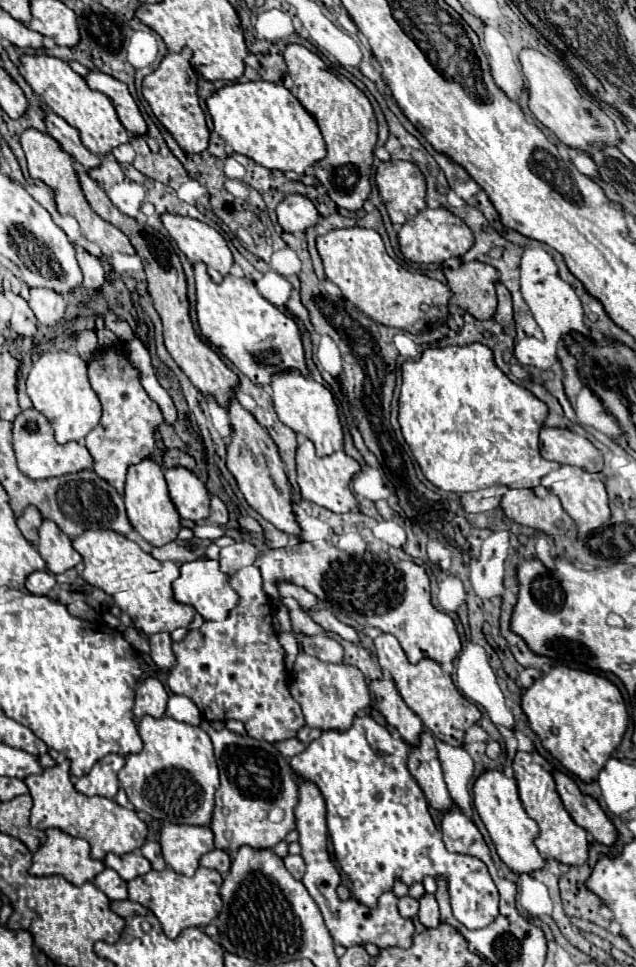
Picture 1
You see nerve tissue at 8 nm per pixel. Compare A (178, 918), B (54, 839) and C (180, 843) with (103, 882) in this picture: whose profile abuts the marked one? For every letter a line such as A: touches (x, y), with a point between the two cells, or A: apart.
A: touches (127, 890)
B: touches (98, 874)
C: apart

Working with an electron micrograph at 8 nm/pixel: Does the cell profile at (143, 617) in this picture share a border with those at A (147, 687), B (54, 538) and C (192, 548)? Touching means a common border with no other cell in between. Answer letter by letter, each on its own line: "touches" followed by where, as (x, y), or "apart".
A: apart
B: touches (76, 550)
C: touches (164, 560)

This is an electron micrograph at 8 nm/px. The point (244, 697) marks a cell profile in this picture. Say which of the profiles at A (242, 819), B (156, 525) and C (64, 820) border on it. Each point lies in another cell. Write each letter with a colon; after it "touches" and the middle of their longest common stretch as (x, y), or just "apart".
A: touches (260, 738)
B: apart
C: apart

